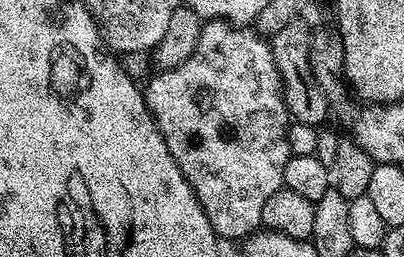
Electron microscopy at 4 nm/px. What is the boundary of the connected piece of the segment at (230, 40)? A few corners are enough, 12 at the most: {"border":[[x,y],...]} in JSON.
{"border":[[204,21],[145,83],[209,224],[250,238],[293,119],[270,41]]}

